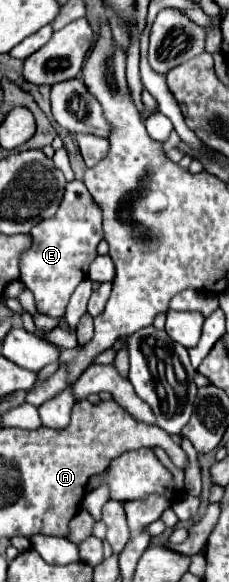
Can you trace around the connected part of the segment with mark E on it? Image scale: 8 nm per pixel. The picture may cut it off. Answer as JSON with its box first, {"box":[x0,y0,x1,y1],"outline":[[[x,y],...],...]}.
{"box":[20,181,104,317],"outline":[[[70,181],[66,185],[66,191],[64,191],[64,197],[62,197],[58,213],[52,219],[44,219],[36,227],[32,227],[30,237],[32,237],[32,245],[20,257],[20,279],[34,293],[36,311],[38,313],[48,315],[48,317],[62,317],[64,309],[68,305],[70,295],[74,293],[74,289],[78,287],[78,283],[82,279],[86,279],[88,265],[98,255],[96,247],[104,239],[104,235],[102,235],[102,211],[94,203],[94,199],[90,197],[90,193],[86,191],[86,187],[84,187],[82,181]]]}

